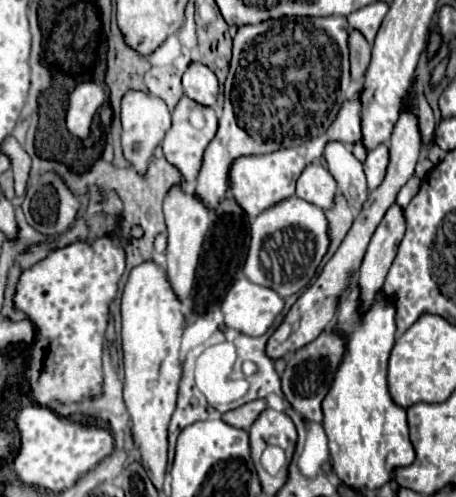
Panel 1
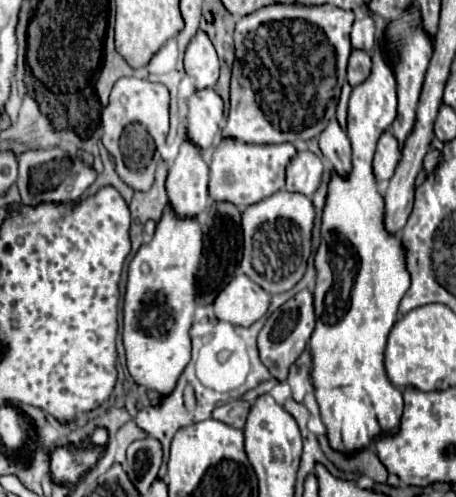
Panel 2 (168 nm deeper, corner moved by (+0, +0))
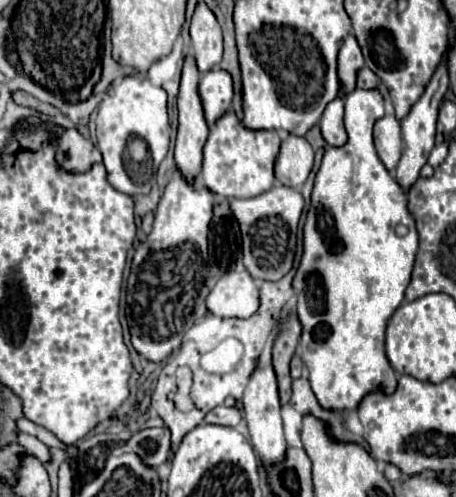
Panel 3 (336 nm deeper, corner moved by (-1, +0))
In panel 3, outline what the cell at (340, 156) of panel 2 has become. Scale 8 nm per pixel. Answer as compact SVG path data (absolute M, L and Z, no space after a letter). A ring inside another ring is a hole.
M341 97L333 99L325 107L319 127L321 127L321 133L329 145L341 147L345 143L347 135L345 135L345 127L343 127L343 99Z

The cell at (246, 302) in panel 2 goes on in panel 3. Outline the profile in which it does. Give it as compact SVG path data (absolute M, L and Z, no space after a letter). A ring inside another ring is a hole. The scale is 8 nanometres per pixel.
M247 271L225 273L207 295L207 309L217 317L249 317L259 307L259 287Z

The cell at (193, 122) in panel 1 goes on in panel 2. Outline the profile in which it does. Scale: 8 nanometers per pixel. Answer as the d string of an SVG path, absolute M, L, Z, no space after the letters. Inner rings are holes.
M208 89L194 91L186 105L188 113L184 117L184 137L202 153L206 153L218 139L220 123L224 119L224 103L214 89Z

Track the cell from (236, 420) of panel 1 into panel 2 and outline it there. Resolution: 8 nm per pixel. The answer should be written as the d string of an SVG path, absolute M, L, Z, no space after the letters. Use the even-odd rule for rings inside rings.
M232 399L232 401L226 401L224 405L216 407L212 417L230 425L230 427L236 427L236 429L244 429L246 425L246 417L250 413L250 403L248 401L242 401L242 399Z

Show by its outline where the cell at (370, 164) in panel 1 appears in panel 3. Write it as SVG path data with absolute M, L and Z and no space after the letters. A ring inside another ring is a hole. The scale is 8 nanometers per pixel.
M387 113L385 117L377 119L373 127L373 139L379 159L389 171L393 171L401 159L401 129L393 113Z

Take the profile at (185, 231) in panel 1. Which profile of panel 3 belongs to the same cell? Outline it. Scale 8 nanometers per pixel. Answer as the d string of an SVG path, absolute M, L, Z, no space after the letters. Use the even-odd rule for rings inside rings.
M189 53L183 63L181 71L181 85L179 85L179 97L177 97L177 107L179 107L179 131L177 131L177 143L175 143L175 165L179 171L189 179L189 183L195 183L199 179L201 171L201 151L205 145L205 135L209 135L209 127L203 115L203 105L199 97L199 69L195 63L195 57Z

